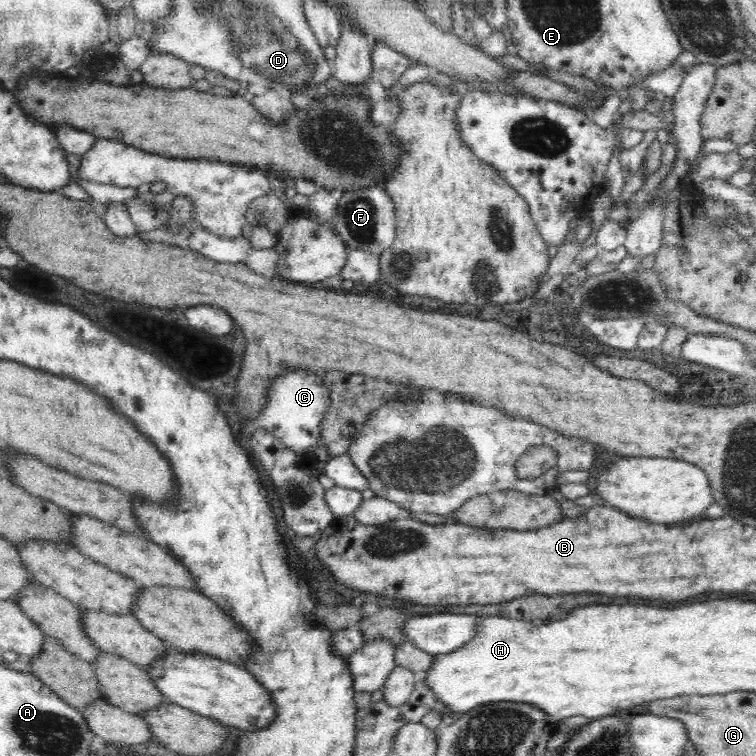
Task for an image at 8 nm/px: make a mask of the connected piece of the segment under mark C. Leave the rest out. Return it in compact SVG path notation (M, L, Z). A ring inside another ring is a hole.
M296 370L272 380L266 392L266 406L262 408L260 416L242 424L244 430L254 432L256 429L266 429L296 454L312 455L313 448L320 444L323 414L331 403L329 390L321 382L322 377L323 373Z

